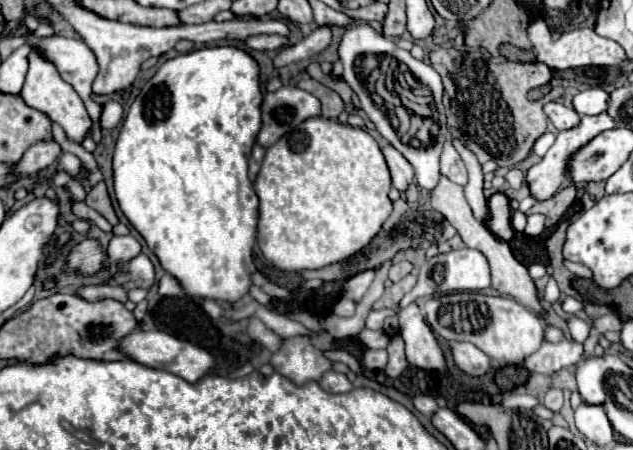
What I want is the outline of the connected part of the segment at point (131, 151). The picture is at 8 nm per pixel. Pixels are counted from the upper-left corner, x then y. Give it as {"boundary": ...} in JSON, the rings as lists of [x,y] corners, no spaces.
{"boundary":[[[230,45],[204,47],[204,49],[196,49],[196,51],[190,51],[186,55],[180,55],[180,57],[166,61],[158,69],[158,73],[146,81],[146,85],[142,87],[140,95],[132,103],[132,109],[128,111],[124,125],[120,129],[116,149],[114,149],[114,191],[116,191],[120,211],[132,223],[132,227],[144,237],[148,249],[158,257],[162,269],[166,273],[170,273],[172,277],[176,277],[180,287],[192,297],[236,303],[238,299],[246,297],[250,291],[252,273],[256,273],[254,243],[256,243],[256,233],[258,233],[260,199],[258,199],[258,195],[256,195],[256,191],[248,179],[246,155],[250,155],[252,145],[256,141],[256,135],[262,127],[260,103],[262,103],[262,93],[260,93],[260,81],[258,81],[258,63],[246,51],[242,51],[238,47],[230,47]]]}

